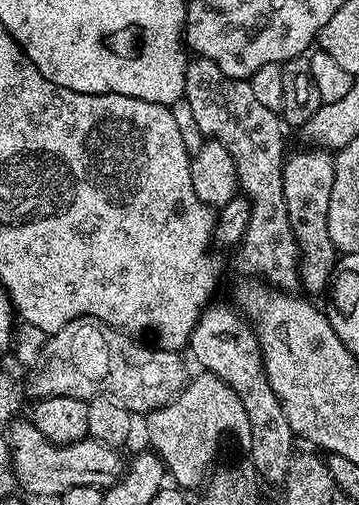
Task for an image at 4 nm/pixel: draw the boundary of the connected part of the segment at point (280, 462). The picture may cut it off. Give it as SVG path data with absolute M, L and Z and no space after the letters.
M213 306L196 324L190 352L192 351L193 357L204 366L201 368L207 374L216 375L222 381L226 381L226 385L230 385L230 389L234 389L234 393L242 397L242 405L246 405L246 413L250 417L250 450L252 463L256 466L255 474L268 483L283 484L286 473L290 473L294 436L290 429L290 421L286 421L280 398L274 393L268 380L264 358L260 352L260 342L252 324L235 306L215 307Z

